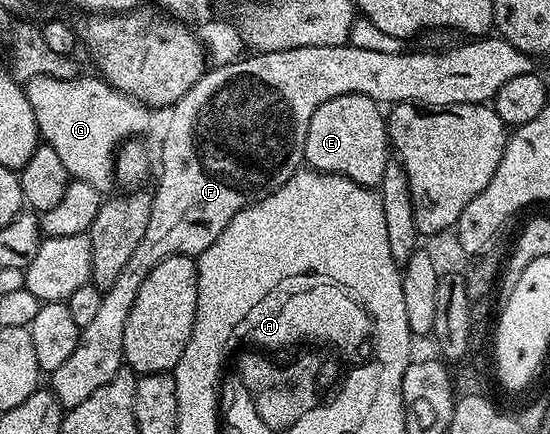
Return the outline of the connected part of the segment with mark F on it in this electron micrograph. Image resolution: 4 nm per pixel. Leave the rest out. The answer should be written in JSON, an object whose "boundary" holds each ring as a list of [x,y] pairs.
{"boundary":[[[479,36],[474,40],[467,40],[464,46],[457,46],[453,50],[443,50],[440,54],[408,54],[408,52],[402,52],[385,55],[382,52],[369,52],[368,49],[344,44],[341,46],[306,46],[305,48],[289,48],[288,50],[268,50],[255,52],[250,56],[252,58],[243,56],[238,61],[231,62],[226,66],[216,65],[214,68],[208,69],[204,73],[203,81],[193,84],[193,88],[189,88],[189,92],[185,92],[185,96],[170,107],[171,119],[167,122],[167,131],[163,134],[163,151],[159,154],[159,183],[156,184],[155,190],[153,189],[149,224],[145,224],[145,236],[141,236],[141,244],[137,244],[137,248],[133,248],[133,256],[129,256],[125,268],[121,268],[121,276],[117,276],[117,280],[113,280],[113,284],[103,290],[103,299],[99,310],[93,321],[80,329],[79,343],[77,348],[73,348],[69,360],[65,360],[65,364],[61,364],[61,368],[50,371],[49,389],[55,395],[60,406],[70,408],[81,404],[81,400],[93,396],[93,392],[97,392],[97,388],[101,388],[101,384],[109,384],[109,380],[113,380],[115,373],[124,369],[125,320],[129,320],[133,300],[137,296],[141,284],[145,284],[145,276],[149,276],[149,272],[153,272],[153,268],[157,268],[157,264],[161,264],[161,260],[169,260],[169,256],[177,256],[178,254],[198,256],[201,252],[205,252],[205,248],[209,248],[209,244],[213,244],[213,240],[217,240],[217,236],[221,236],[221,232],[225,232],[225,228],[231,223],[233,216],[237,216],[239,210],[244,210],[247,206],[261,201],[262,198],[268,198],[274,190],[284,186],[300,170],[304,165],[303,149],[305,148],[305,136],[309,132],[309,120],[313,120],[313,112],[317,112],[317,108],[321,108],[321,104],[325,104],[325,100],[333,100],[337,96],[345,96],[346,94],[360,94],[361,96],[369,96],[380,104],[414,102],[424,108],[442,108],[457,104],[487,104],[494,99],[495,93],[501,88],[501,84],[513,80],[513,76],[529,74],[533,70],[533,66],[531,66],[532,55],[521,53],[513,44],[509,44],[505,39],[498,36]]]}

